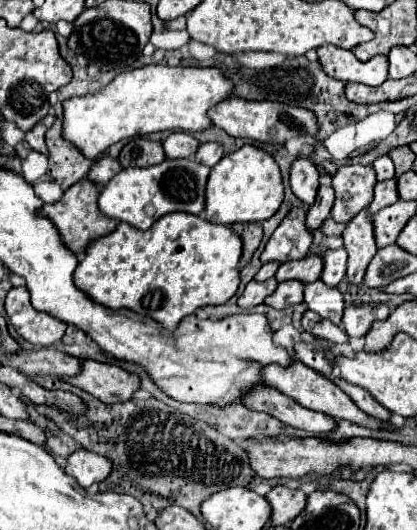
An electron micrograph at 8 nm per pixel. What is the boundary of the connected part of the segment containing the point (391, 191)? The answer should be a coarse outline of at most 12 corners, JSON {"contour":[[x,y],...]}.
{"contour":[[395,177],[375,185],[375,199],[369,211],[397,203]]}

